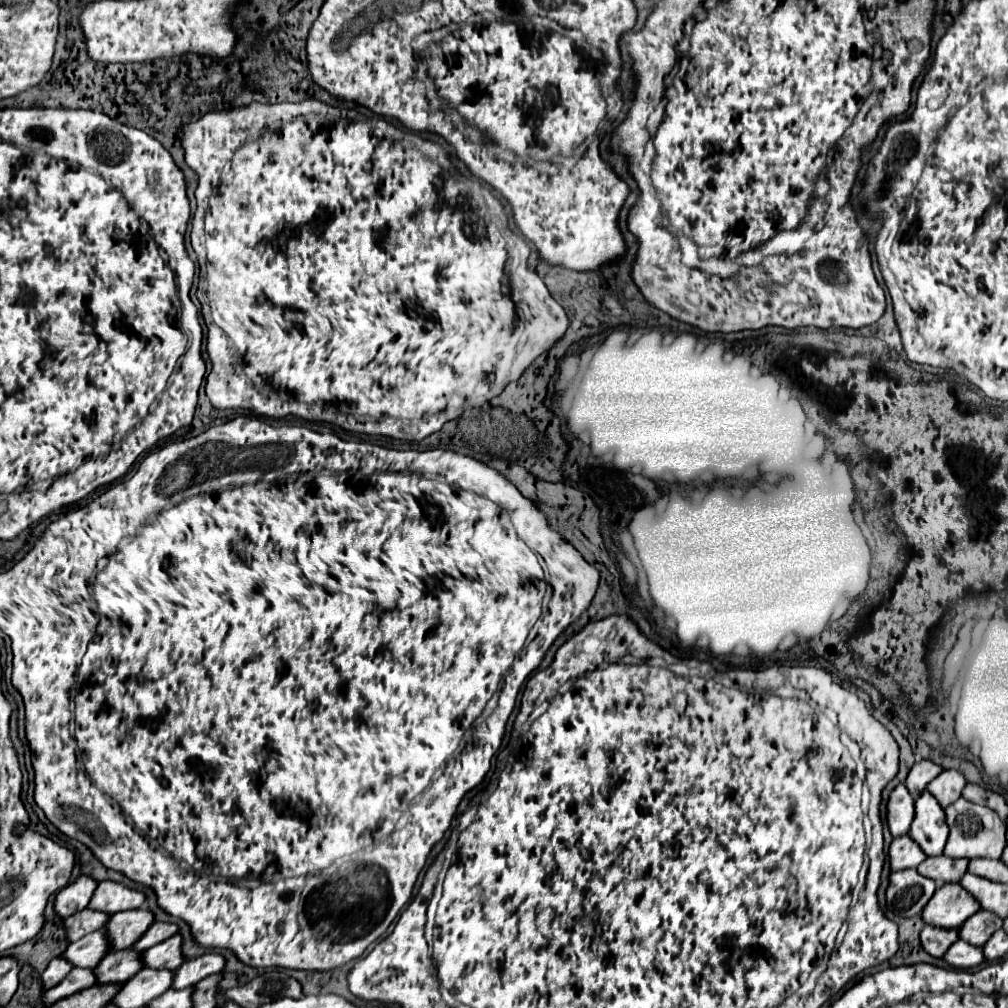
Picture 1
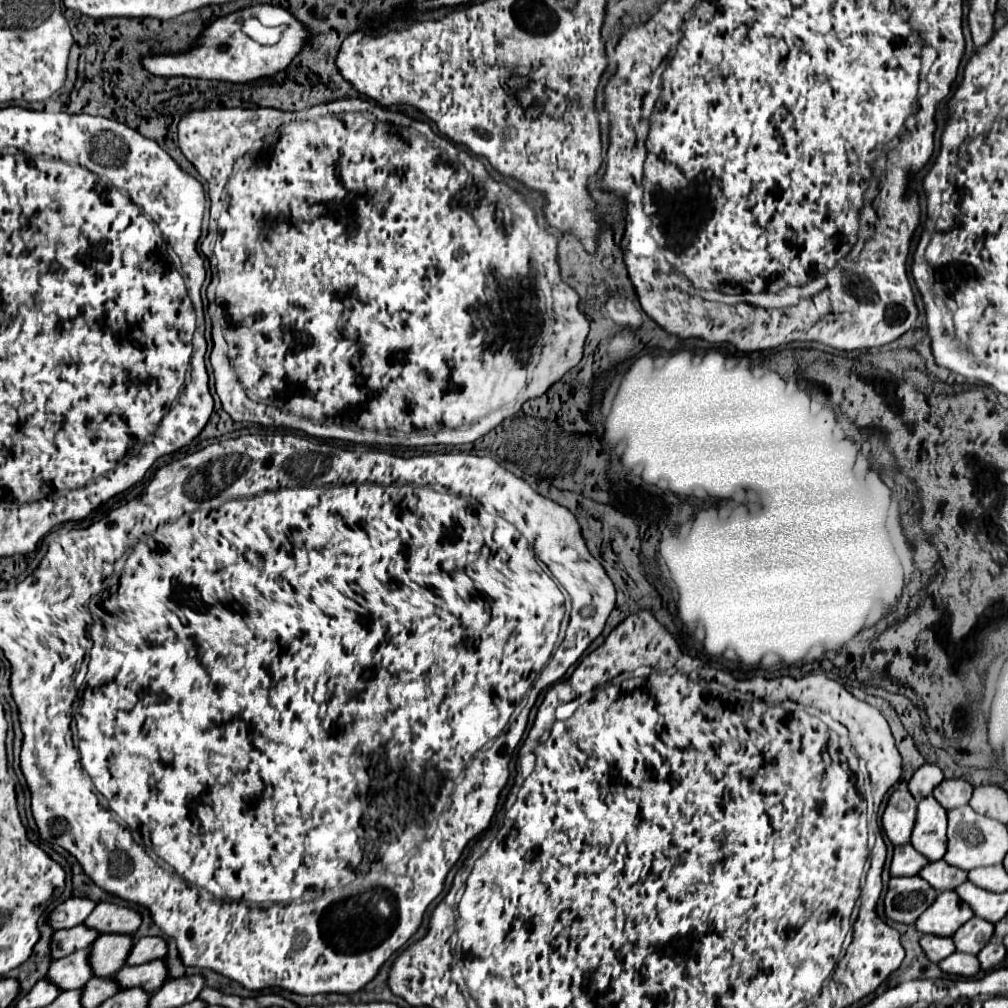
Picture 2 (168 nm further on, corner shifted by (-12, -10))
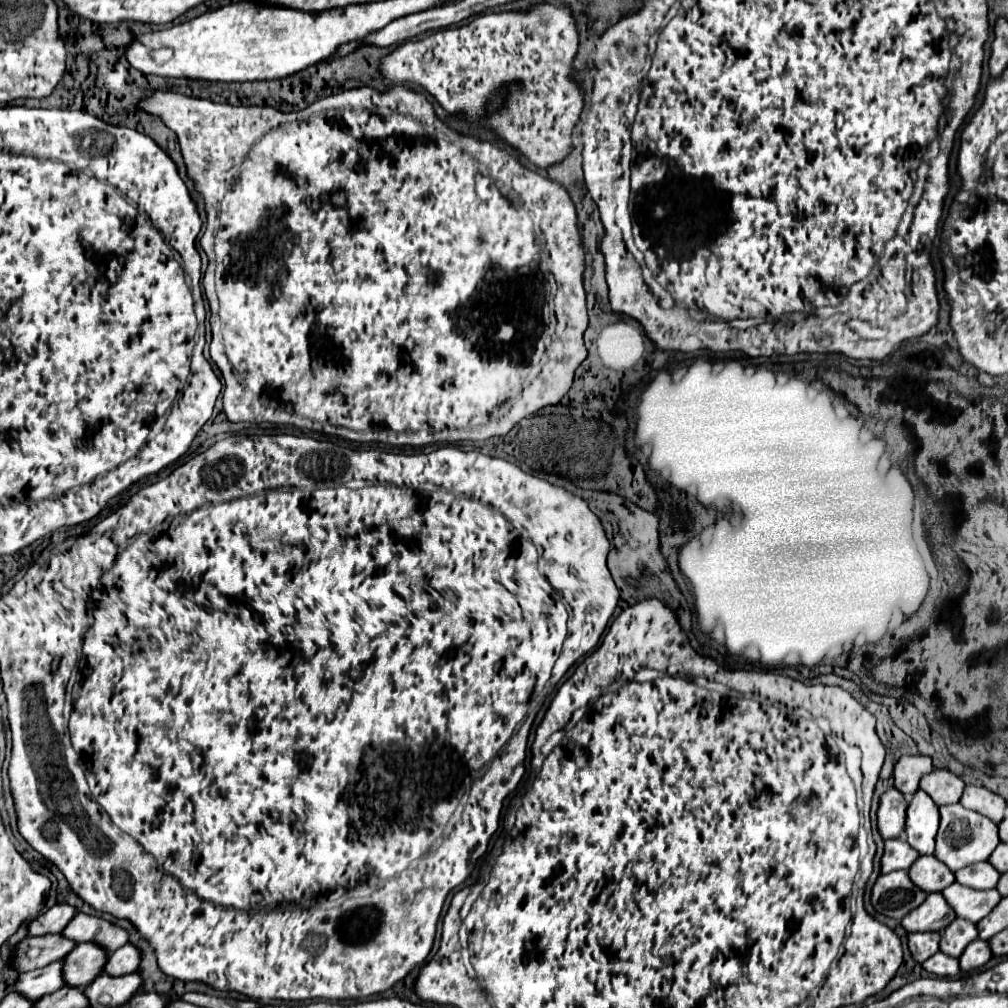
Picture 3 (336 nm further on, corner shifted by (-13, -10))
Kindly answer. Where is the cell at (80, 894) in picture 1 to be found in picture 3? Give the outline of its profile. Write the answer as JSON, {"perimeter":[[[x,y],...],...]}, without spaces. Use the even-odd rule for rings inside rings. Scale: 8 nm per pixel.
{"perimeter":[[[55,905],[27,925],[27,935],[35,937],[35,935],[61,933],[63,925],[67,925],[75,913],[77,911],[71,905]]]}

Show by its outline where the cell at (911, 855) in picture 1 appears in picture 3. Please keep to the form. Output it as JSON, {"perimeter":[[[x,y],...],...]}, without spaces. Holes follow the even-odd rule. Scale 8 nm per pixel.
{"perimeter":[[[895,837],[885,841],[885,853],[881,857],[881,873],[897,871],[897,869],[909,869],[919,853],[907,843],[905,837]]]}

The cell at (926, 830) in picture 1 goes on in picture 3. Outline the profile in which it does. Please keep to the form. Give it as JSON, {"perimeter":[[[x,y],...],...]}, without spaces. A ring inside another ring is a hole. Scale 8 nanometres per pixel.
{"perimeter":[[[917,789],[915,797],[907,807],[905,817],[905,833],[909,845],[919,855],[931,855],[935,849],[937,827],[939,827],[939,807],[925,791]]]}

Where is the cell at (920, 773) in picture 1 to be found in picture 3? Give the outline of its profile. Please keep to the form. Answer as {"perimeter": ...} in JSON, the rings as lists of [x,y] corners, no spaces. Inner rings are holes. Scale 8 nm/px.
{"perimeter":[[[911,755],[911,757],[901,757],[895,763],[893,769],[893,779],[895,779],[895,789],[899,789],[903,795],[913,795],[919,789],[919,779],[933,769],[931,757],[927,755]]]}

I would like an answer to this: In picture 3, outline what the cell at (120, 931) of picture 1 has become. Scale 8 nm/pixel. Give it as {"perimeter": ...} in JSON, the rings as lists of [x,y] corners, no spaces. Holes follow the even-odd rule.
{"perimeter":[[[77,945],[71,953],[67,953],[67,959],[63,959],[63,981],[67,981],[69,987],[85,989],[97,975],[101,975],[103,965],[107,961],[107,953],[93,945]]]}

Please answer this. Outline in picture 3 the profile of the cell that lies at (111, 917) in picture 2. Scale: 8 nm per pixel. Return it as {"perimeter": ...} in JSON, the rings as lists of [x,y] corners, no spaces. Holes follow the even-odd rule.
{"perimeter":[[[77,913],[73,917],[73,921],[63,929],[63,937],[75,943],[95,943],[107,953],[113,953],[129,941],[127,931],[119,925],[85,913]]]}

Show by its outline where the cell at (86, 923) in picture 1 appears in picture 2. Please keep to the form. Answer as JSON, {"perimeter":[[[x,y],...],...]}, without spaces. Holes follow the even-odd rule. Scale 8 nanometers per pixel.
{"perimeter":[[[76,925],[72,929],[62,929],[54,933],[54,957],[66,957],[74,951],[80,949],[90,949],[90,945],[98,939],[98,931],[86,927],[86,925]]]}

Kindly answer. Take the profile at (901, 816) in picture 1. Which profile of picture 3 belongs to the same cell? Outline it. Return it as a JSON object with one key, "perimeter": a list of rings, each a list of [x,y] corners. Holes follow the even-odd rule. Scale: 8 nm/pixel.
{"perimeter":[[[895,787],[883,793],[883,799],[879,801],[877,809],[877,827],[883,839],[895,839],[903,833],[905,809],[907,809],[907,799]]]}

